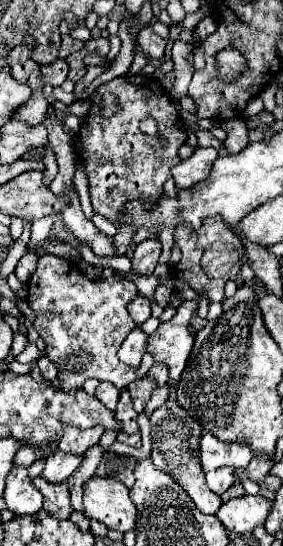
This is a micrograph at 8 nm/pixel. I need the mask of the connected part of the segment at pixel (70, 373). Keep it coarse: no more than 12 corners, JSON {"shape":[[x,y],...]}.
{"shape":[[39,257],[29,305],[63,391],[125,389],[133,281]]}

